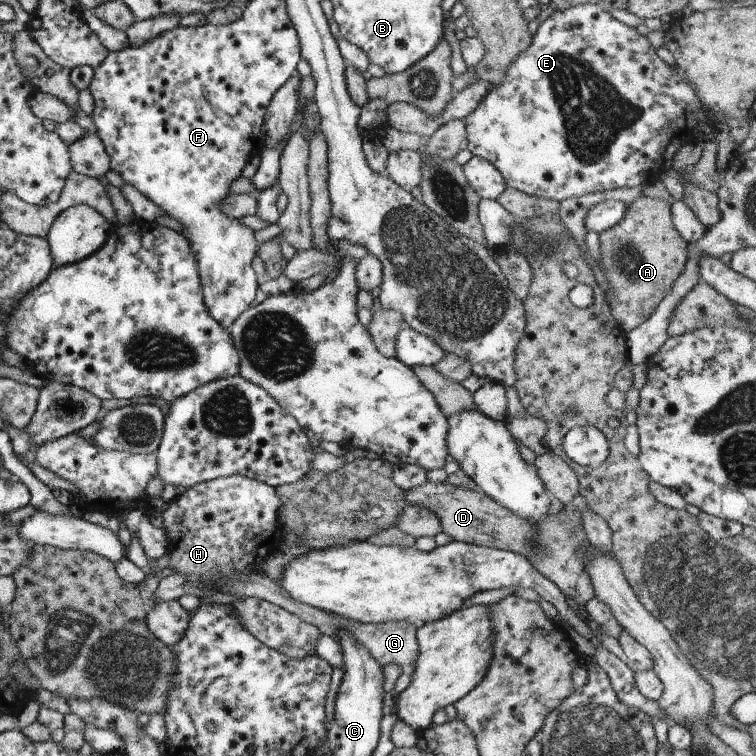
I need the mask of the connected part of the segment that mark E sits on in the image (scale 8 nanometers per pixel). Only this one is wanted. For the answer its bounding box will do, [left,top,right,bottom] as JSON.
[464,1,705,202]

